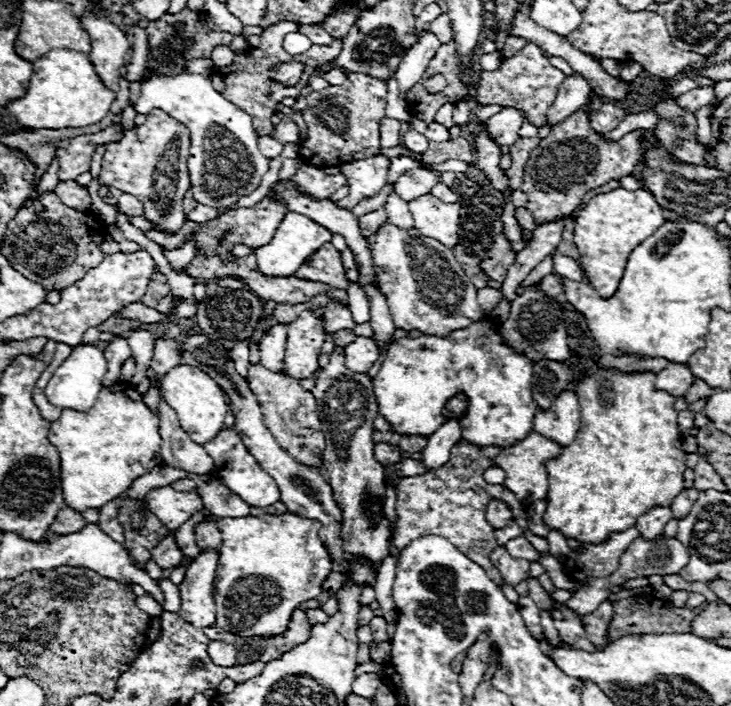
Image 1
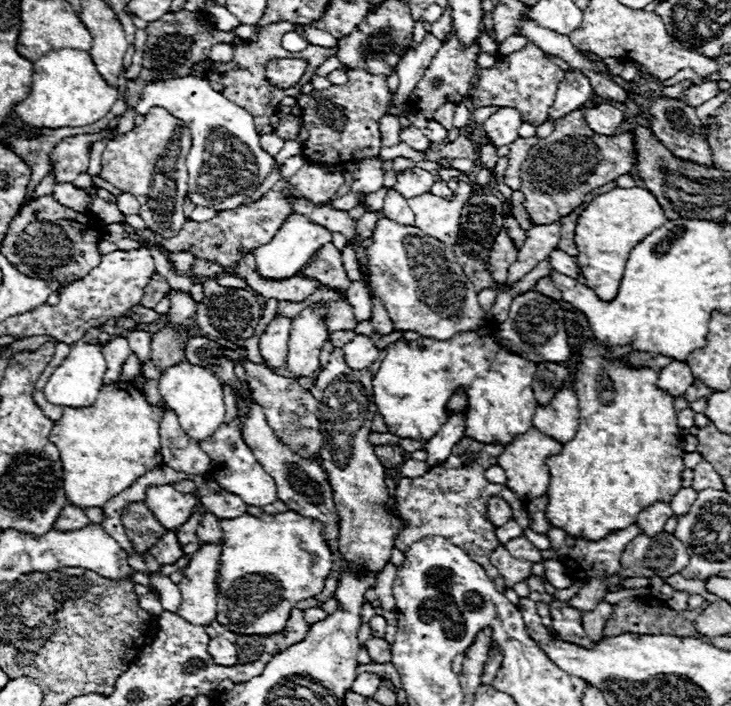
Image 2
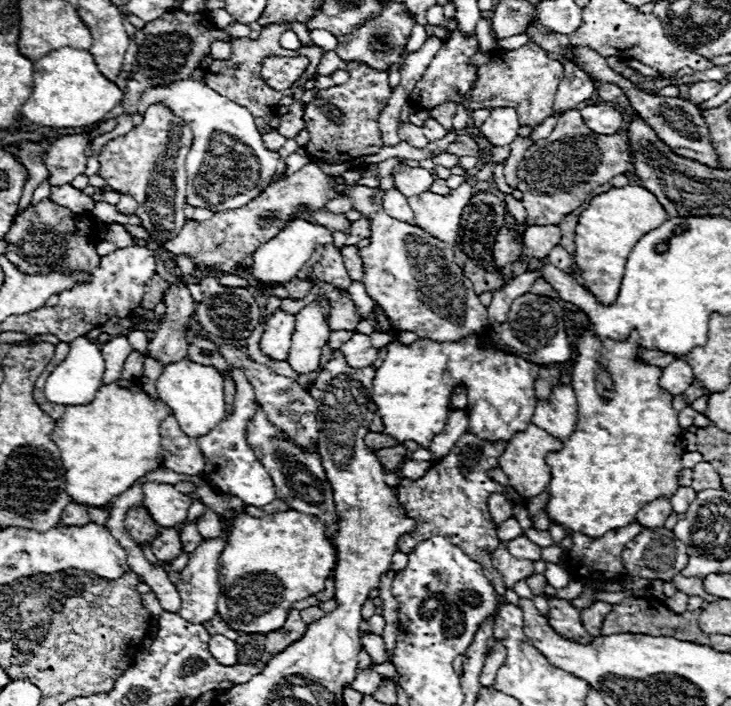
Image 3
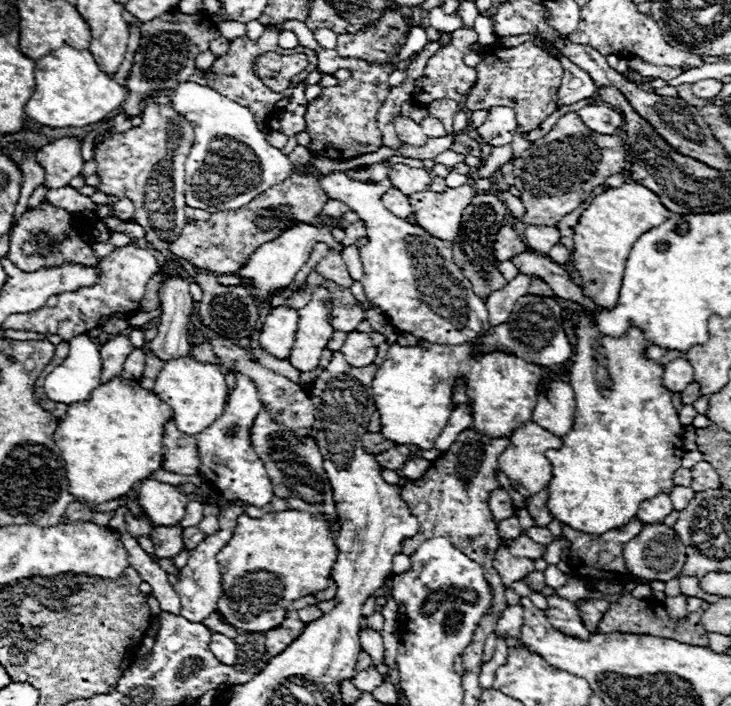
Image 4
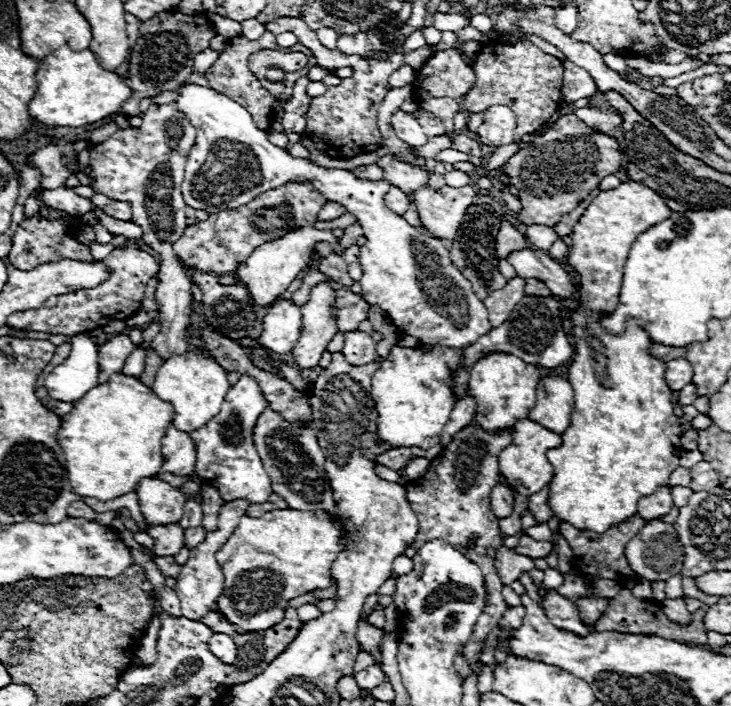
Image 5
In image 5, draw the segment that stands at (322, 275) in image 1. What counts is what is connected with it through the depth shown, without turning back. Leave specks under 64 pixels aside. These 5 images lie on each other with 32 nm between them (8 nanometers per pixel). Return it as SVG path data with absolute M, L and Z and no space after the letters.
M330 254L330 256L322 258L318 270L322 274L326 274L330 280L334 280L334 282L338 282L342 286L352 286L354 284L354 280L348 276L346 262L344 262L344 258L340 254Z

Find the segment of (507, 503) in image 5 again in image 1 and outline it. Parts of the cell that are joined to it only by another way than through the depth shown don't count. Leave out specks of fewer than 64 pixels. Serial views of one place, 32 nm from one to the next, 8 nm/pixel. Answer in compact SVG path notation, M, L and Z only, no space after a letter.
M492 500L492 504L488 504L488 508L486 508L486 520L488 520L488 524L492 524L494 530L498 530L512 522L512 512L504 502Z

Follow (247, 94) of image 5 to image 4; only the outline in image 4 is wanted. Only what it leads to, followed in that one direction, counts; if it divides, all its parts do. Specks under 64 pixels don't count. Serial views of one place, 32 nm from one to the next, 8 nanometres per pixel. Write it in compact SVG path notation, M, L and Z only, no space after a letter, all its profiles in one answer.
M266 26L266 30L262 32L262 36L260 36L258 40L234 38L234 40L230 40L230 52L228 52L228 56L218 58L218 60L204 72L204 78L208 80L208 86L210 86L210 88L214 88L216 92L220 92L222 96L228 96L230 100L236 100L238 104L244 104L244 106L254 114L254 118L256 118L258 122L262 122L262 124L264 124L264 120L266 120L268 116L274 114L274 108L276 108L276 92L268 92L266 86L260 84L260 78L256 76L256 70L254 70L254 58L258 58L260 54L264 54L264 52L268 52L268 50L279 54L306 54L309 58L309 64L308 68L304 70L304 80L306 80L306 76L308 76L308 74L316 68L316 64L318 64L318 54L316 54L316 50L310 50L310 48L301 45L294 49L280 48L278 42L276 42L278 36L280 36L280 32L278 32L276 28Z

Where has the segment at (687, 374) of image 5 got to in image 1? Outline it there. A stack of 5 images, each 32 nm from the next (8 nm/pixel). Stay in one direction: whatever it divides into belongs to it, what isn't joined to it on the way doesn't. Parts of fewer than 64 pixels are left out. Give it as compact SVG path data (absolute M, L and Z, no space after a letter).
M668 364L664 370L656 374L656 388L670 392L672 396L684 396L686 390L692 386L694 376L688 366Z

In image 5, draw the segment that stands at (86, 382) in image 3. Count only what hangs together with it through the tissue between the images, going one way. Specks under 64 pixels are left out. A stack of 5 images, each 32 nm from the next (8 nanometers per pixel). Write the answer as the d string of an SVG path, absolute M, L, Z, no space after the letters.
M88 334L74 336L70 346L70 356L46 378L48 396L62 402L76 402L98 386L98 346Z

